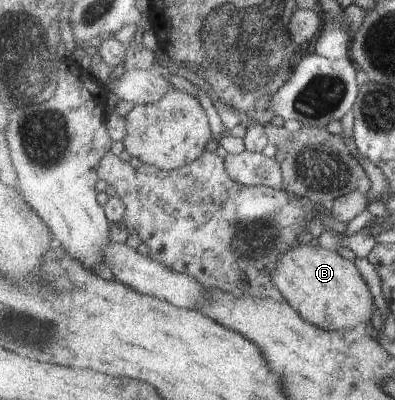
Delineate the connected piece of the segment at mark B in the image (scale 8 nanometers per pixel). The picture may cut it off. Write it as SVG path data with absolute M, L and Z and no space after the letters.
M305 239L279 258L275 269L271 272L271 277L273 285L283 294L286 302L313 325L331 331L369 327L373 316L374 297L354 262L345 260L341 254L321 246L313 248L308 244L308 239Z

